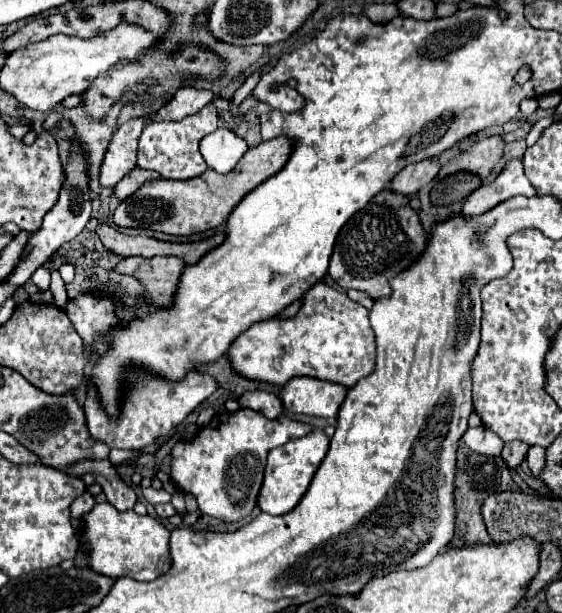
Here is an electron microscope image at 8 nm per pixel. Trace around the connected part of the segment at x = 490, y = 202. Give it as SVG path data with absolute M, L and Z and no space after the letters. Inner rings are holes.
M510 159L492 183L486 183L474 189L466 197L462 205L462 213L468 213L468 215L484 213L486 209L492 209L514 195L524 195L524 197L536 195L536 191L532 189L530 181L524 175L520 159Z

